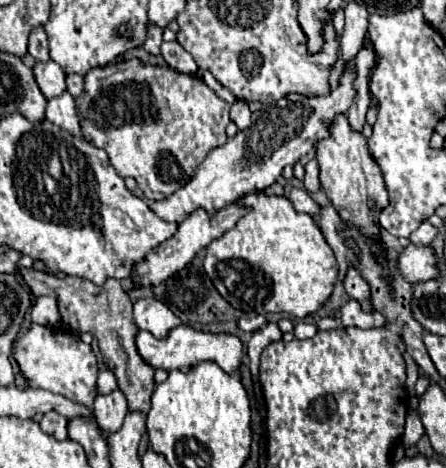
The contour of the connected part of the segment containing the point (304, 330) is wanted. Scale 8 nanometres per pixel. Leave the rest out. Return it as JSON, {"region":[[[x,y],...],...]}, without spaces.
{"region":[[[299,322],[295,325],[293,329],[293,334],[295,338],[299,340],[305,340],[307,338],[312,338],[316,333],[318,329],[315,324],[306,324]]]}

